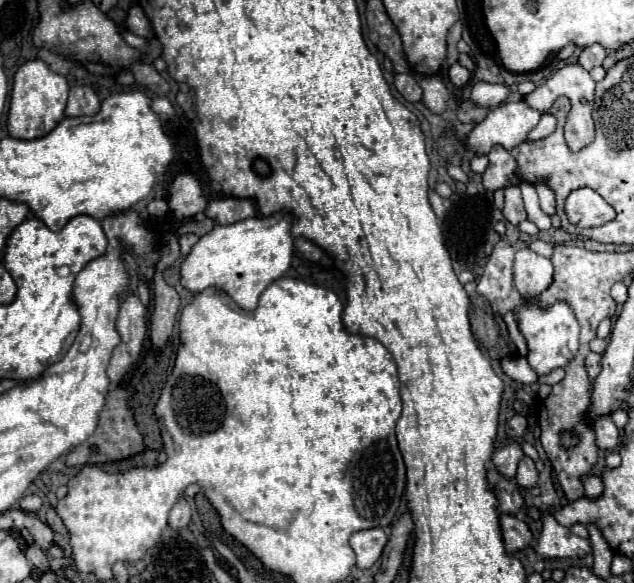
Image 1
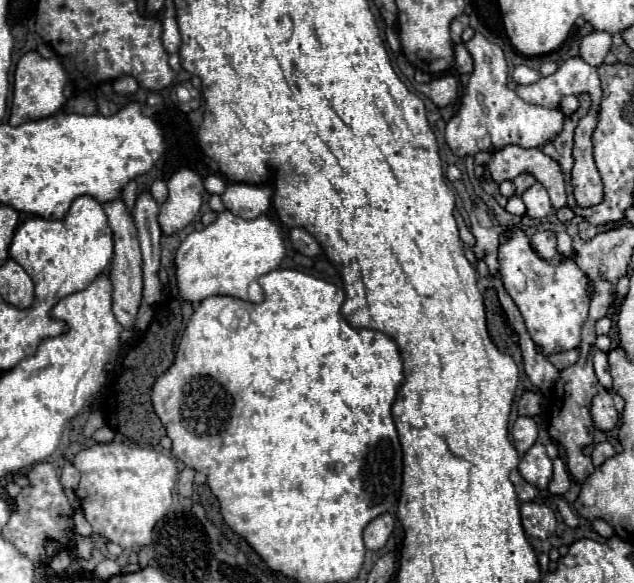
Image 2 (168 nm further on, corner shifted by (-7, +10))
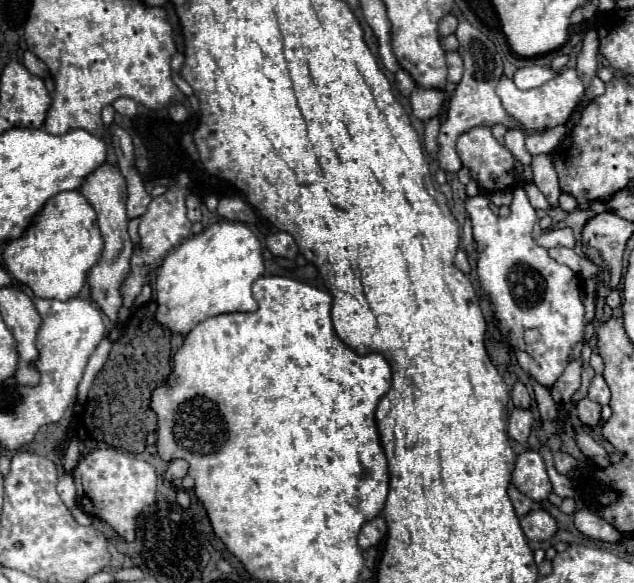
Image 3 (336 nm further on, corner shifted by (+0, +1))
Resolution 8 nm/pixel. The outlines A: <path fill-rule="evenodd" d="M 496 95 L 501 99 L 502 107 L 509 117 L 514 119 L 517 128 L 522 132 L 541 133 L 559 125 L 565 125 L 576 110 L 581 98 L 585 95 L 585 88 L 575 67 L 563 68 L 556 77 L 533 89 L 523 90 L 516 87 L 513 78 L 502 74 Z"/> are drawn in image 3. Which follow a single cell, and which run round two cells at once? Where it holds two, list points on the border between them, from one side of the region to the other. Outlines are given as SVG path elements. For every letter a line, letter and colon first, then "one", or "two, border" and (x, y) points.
A: one

